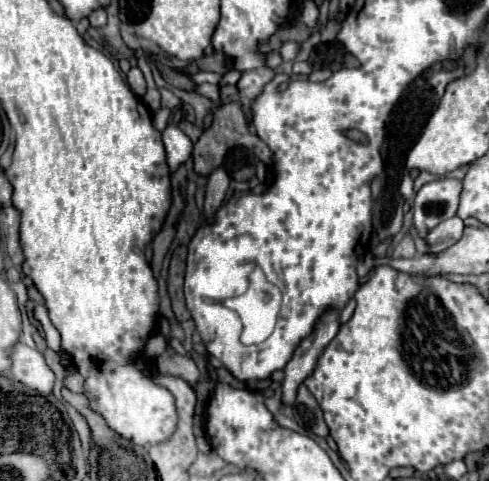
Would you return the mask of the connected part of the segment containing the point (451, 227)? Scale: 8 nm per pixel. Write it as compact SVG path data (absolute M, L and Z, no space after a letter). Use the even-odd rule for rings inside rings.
M450 217L440 225L436 225L426 237L430 243L430 253L440 253L452 247L462 237L462 231L464 231L464 221L460 217Z

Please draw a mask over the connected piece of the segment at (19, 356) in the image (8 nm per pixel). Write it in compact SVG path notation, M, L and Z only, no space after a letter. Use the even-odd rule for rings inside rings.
M16 343L10 353L12 367L10 373L16 381L24 383L26 387L38 391L38 393L50 393L54 385L54 373L46 365L42 353L38 349L30 349L24 343Z

